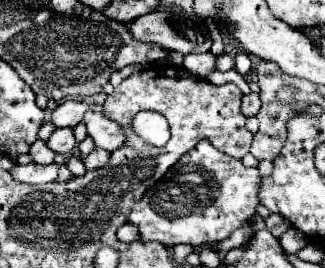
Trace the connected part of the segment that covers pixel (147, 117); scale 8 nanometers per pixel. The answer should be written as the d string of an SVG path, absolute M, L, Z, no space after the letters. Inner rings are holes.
M138 112L134 118L134 130L152 146L164 146L170 140L170 128L158 112Z

